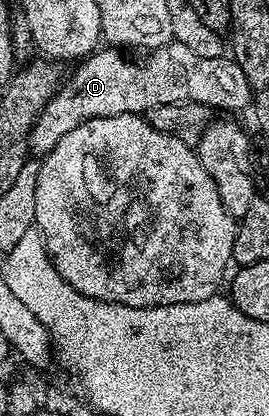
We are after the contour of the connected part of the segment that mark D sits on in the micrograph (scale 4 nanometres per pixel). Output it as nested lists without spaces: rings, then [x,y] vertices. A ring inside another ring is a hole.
[[[170,42],[164,44],[162,48],[152,49],[149,56],[142,64],[136,64],[133,60],[128,60],[128,55],[117,50],[105,50],[109,52],[94,51],[84,57],[76,65],[73,73],[68,73],[67,79],[58,88],[57,93],[43,106],[39,114],[37,124],[29,135],[29,151],[34,157],[44,158],[52,148],[57,145],[59,138],[63,134],[71,134],[75,126],[79,126],[84,120],[99,118],[100,116],[114,116],[115,114],[147,114],[155,106],[163,106],[167,102],[199,102],[206,104],[211,110],[222,108],[222,113],[237,114],[240,108],[250,107],[253,95],[251,86],[247,86],[247,74],[239,70],[239,66],[231,58],[224,55],[219,58],[199,58],[192,50],[187,50],[187,46]]]

